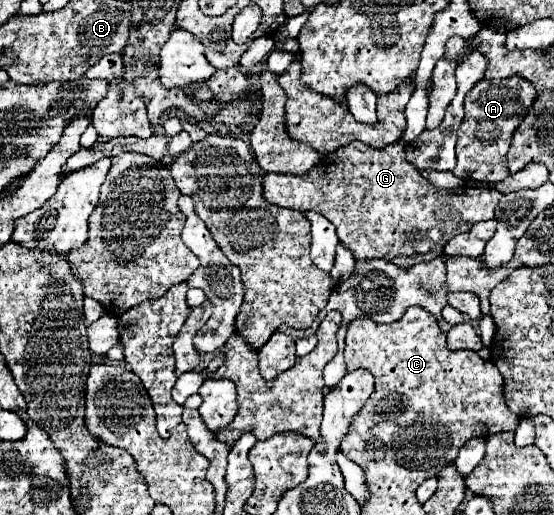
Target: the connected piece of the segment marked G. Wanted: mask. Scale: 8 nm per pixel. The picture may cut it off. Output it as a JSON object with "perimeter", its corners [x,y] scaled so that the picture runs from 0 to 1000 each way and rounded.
{"perimeter":[[[720,270],[695,289],[670,289],[652,274],[637,274],[626,285],[608,289],[579,305],[576,320],[554,340],[525,336],[478,336],[475,344],[475,383],[500,398],[536,410],[572,410],[594,425],[612,456],[612,468],[637,491],[644,507],[699,503],[720,518],[753,515],[800,495],[807,468],[829,452],[847,449],[865,429],[890,425],[894,402],[904,386],[901,371],[883,371],[872,363],[829,363],[829,367],[785,367],[735,309],[731,274]]]}

